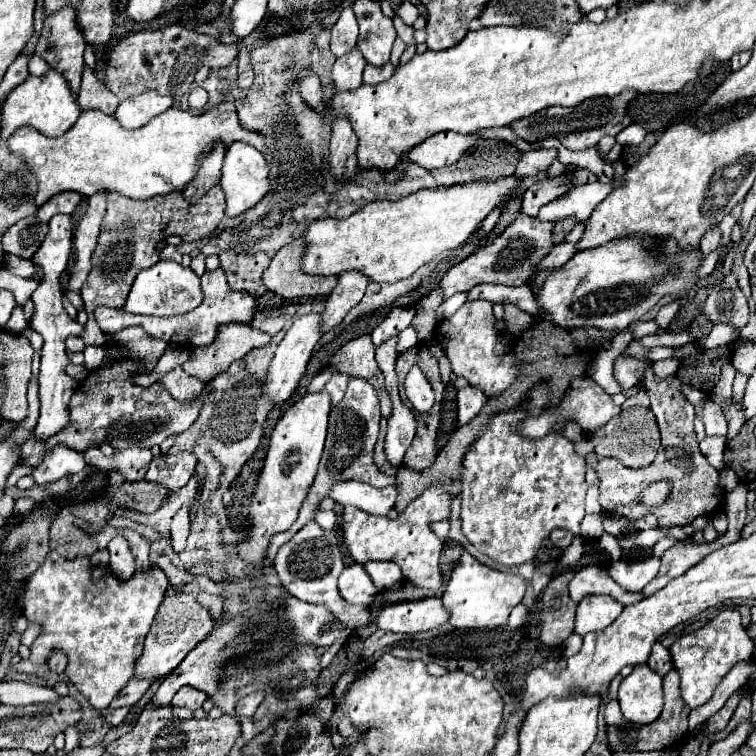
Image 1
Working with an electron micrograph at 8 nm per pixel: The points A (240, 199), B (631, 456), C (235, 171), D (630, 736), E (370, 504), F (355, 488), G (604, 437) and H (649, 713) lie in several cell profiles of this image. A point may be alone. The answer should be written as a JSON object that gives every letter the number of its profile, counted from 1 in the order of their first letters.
{"A":1,"B":2,"C":1,"D":3,"E":4,"F":4,"G":2,"H":5}

